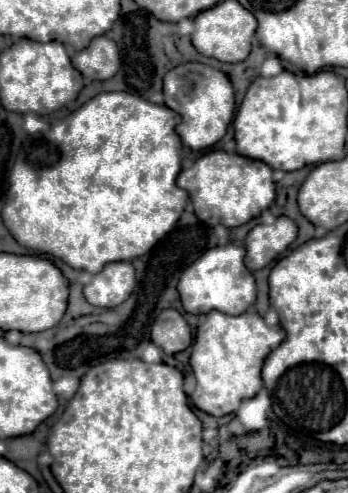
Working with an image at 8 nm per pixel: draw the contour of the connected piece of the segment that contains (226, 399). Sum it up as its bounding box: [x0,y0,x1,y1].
[190,310,286,416]

